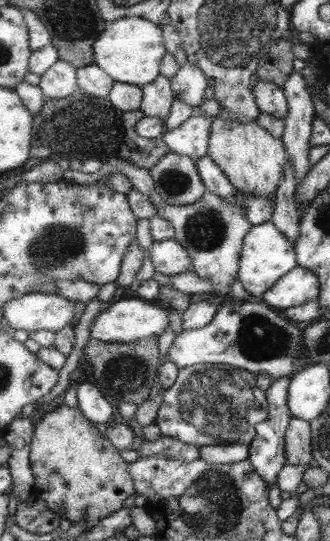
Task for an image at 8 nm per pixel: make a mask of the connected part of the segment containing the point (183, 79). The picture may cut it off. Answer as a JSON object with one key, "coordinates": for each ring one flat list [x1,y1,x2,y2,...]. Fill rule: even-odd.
{"coordinates":[[188,60,180,66,180,72,172,79,176,99,194,106,195,110,205,101,208,85,209,80,203,70]]}

